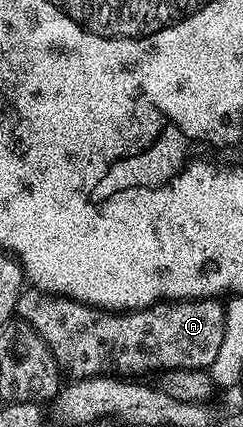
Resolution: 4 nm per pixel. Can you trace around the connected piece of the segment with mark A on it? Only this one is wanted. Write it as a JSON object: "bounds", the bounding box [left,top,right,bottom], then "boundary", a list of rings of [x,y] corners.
{"bounds":[17,288,226,381],"boundary":[[[23,288],[18,296],[17,320],[28,323],[44,339],[52,359],[56,359],[59,370],[67,378],[79,381],[85,377],[117,375],[123,379],[142,379],[145,373],[161,375],[167,369],[205,369],[220,355],[220,343],[224,343],[226,307],[218,299],[195,299],[193,301],[159,301],[147,309],[111,311],[85,305],[72,297],[57,297],[42,289]]]}

